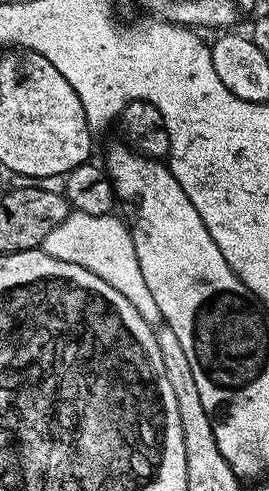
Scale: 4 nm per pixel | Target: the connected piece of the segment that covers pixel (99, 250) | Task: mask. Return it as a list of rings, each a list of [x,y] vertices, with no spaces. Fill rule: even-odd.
[[[72,211],[65,223],[57,223],[49,235],[45,235],[41,246],[45,255],[53,255],[53,259],[61,259],[65,263],[77,263],[77,267],[85,267],[97,275],[97,279],[105,279],[109,287],[117,287],[133,307],[137,307],[137,315],[152,326],[163,321],[161,311],[153,295],[141,276],[141,267],[137,263],[137,251],[133,247],[131,230],[122,216],[115,217],[111,213],[105,215],[85,215]]]

